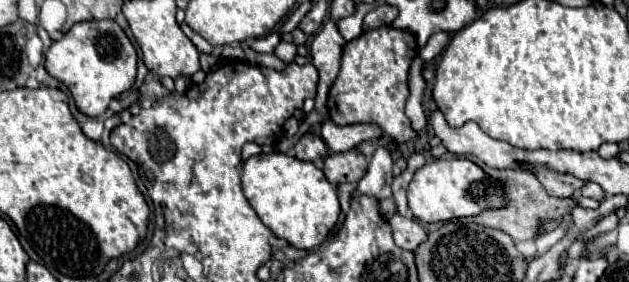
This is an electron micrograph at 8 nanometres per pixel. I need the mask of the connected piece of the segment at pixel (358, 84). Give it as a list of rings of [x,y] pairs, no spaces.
[[[392,26],[368,30],[346,42],[340,74],[328,94],[330,120],[338,126],[372,122],[396,142],[414,140],[416,132],[404,116],[404,102],[408,98],[408,68],[416,54],[416,38],[410,32],[396,30]]]

